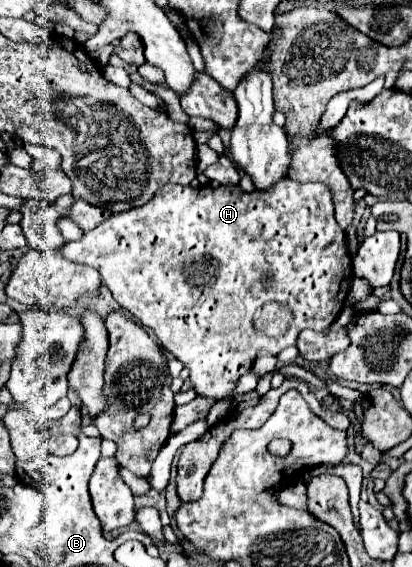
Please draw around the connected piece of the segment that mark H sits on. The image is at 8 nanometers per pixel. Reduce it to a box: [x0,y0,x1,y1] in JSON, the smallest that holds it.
[57,177,353,399]

